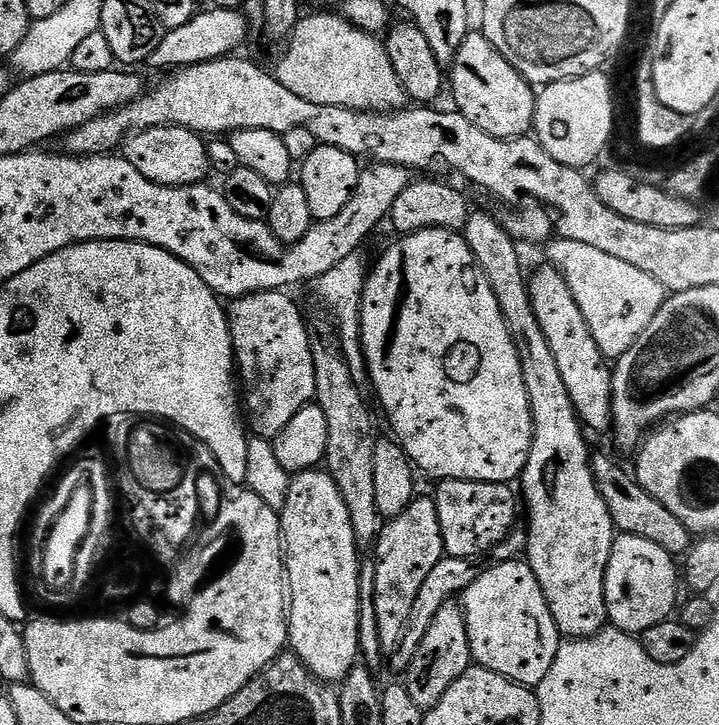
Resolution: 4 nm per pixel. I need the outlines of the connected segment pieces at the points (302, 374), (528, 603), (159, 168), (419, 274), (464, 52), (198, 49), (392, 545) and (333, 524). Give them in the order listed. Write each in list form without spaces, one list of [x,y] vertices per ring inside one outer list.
[[[284,290],[251,292],[248,296],[233,299],[226,308],[234,368],[242,385],[242,404],[246,409],[246,424],[252,436],[275,438],[282,430],[286,430],[290,418],[294,418],[298,410],[316,399],[312,340],[308,336],[308,328],[304,325],[304,316],[300,313],[299,306],[288,295]]]
[[[517,558],[501,564],[493,563],[491,567],[485,572],[483,569],[476,580],[462,593],[462,607],[470,638],[472,659],[479,667],[494,674],[502,674],[513,680],[515,684],[523,684],[525,688],[535,689],[536,685],[542,682],[542,678],[546,678],[546,670],[554,666],[554,658],[560,649],[562,635],[551,616],[542,586],[539,585],[534,570],[527,562]]]
[[[148,128],[144,132],[127,137],[122,148],[125,160],[146,178],[155,184],[167,188],[181,188],[191,184],[203,184],[208,180],[208,148],[204,145],[203,135],[191,132],[188,128]]]
[[[423,228],[417,232],[410,232],[404,236],[404,257],[407,259],[408,272],[408,300],[404,305],[403,320],[400,320],[400,329],[396,335],[395,347],[392,352],[384,353],[382,350],[364,344],[364,361],[368,363],[368,379],[370,388],[376,391],[384,412],[388,415],[388,424],[392,427],[391,435],[403,446],[405,454],[412,460],[413,465],[421,473],[436,476],[441,480],[477,480],[478,482],[494,482],[495,484],[511,485],[512,479],[523,473],[528,461],[528,451],[532,448],[532,407],[528,401],[526,382],[522,378],[520,365],[520,351],[516,349],[508,324],[500,309],[498,298],[480,269],[480,264],[474,258],[470,246],[459,231],[450,228]]]
[[[469,31],[450,68],[450,92],[452,88],[455,107],[478,130],[503,140],[524,138],[533,131],[537,93],[523,74],[484,37],[483,31]]]
[[[216,8],[213,12],[197,11],[186,26],[178,26],[165,31],[162,42],[158,50],[146,62],[147,67],[168,68],[188,68],[191,64],[205,64],[211,60],[223,60],[231,57],[235,48],[240,48],[244,44],[244,39],[248,36],[248,20],[236,8]]]
[[[417,498],[410,506],[406,506],[406,510],[402,510],[402,514],[391,517],[380,529],[380,535],[377,536],[374,545],[375,552],[376,568],[374,567],[372,581],[374,582],[374,618],[378,618],[378,626],[374,629],[374,636],[380,639],[382,647],[392,650],[404,635],[410,610],[414,610],[414,598],[418,598],[418,590],[422,590],[422,582],[426,582],[430,570],[434,570],[434,566],[438,566],[438,562],[446,555],[435,499]]]
[[[313,470],[292,476],[286,506],[278,515],[290,597],[286,608],[288,644],[317,680],[343,682],[358,663],[362,636],[358,626],[362,552],[356,546],[350,512],[332,475]]]

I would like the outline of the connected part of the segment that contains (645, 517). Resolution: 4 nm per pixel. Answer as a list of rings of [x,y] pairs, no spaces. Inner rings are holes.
[[[595,453],[592,456],[592,473],[596,483],[600,486],[603,501],[610,510],[613,527],[617,531],[652,540],[656,545],[661,545],[674,558],[683,557],[690,552],[694,545],[694,538],[688,528],[680,519],[674,517],[670,510],[654,499],[645,488],[641,487],[629,471],[627,473],[610,457]]]

